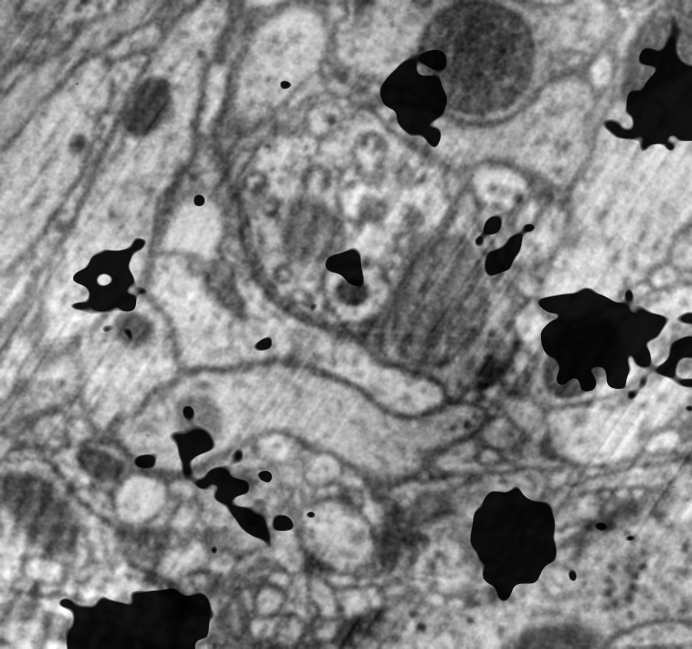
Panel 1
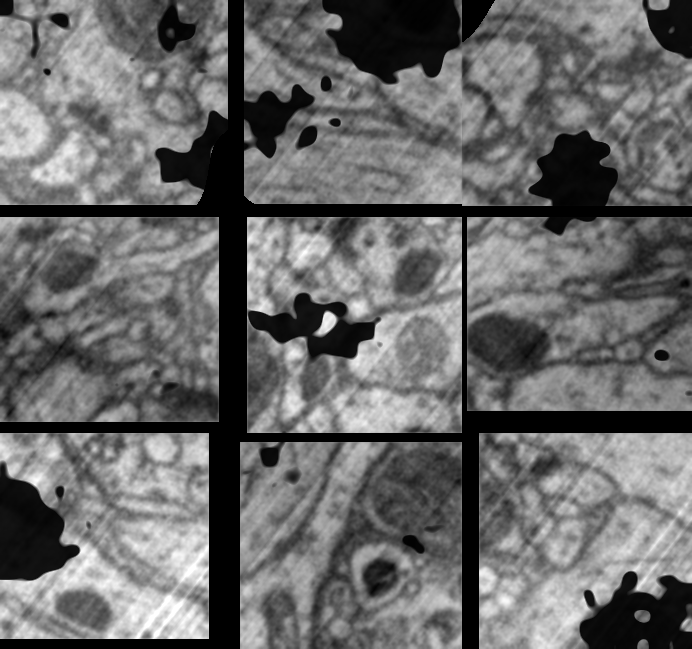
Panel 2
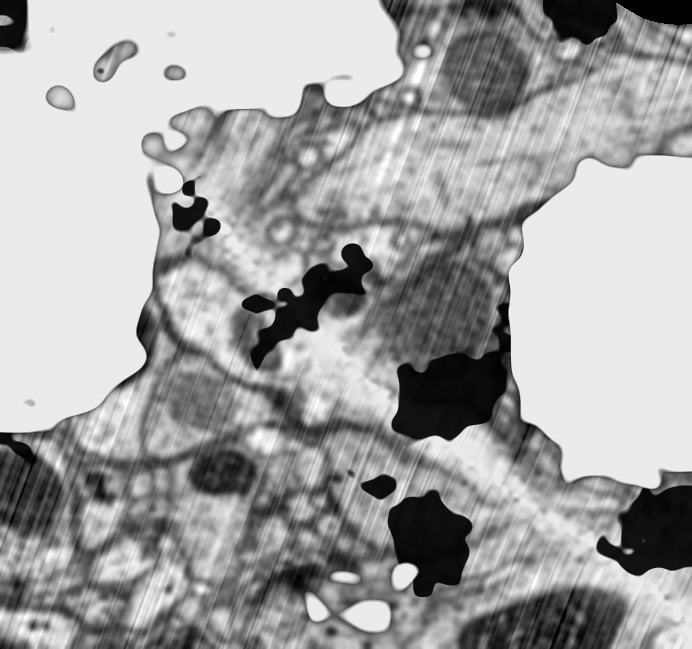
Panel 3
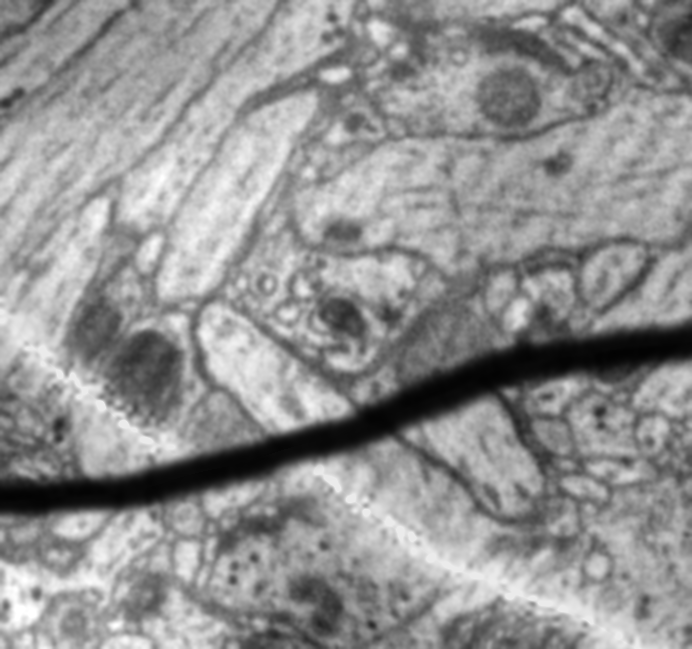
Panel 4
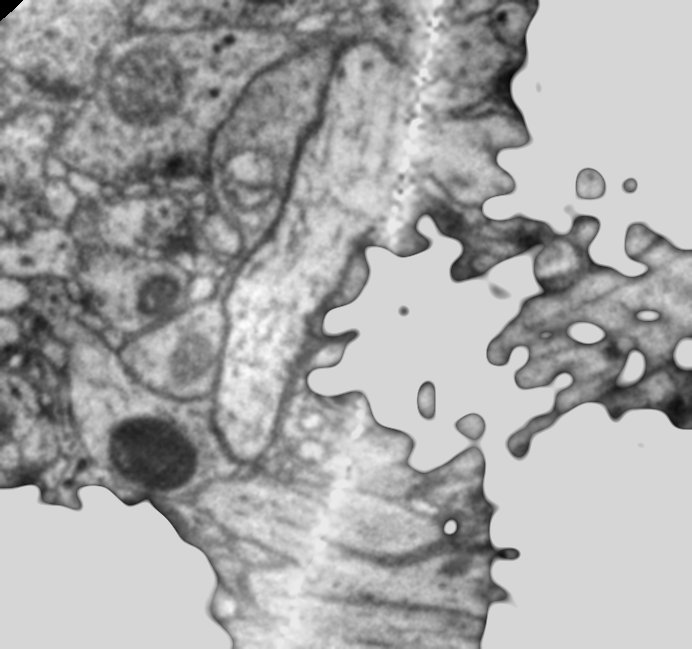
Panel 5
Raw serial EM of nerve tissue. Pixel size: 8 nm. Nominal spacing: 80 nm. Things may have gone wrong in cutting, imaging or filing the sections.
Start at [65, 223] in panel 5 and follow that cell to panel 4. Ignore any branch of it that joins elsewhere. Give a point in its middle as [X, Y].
[186, 554]

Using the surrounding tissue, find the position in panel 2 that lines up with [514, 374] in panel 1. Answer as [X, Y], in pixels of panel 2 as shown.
[202, 384]

